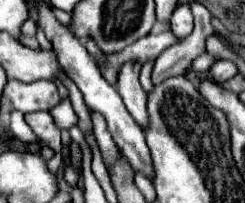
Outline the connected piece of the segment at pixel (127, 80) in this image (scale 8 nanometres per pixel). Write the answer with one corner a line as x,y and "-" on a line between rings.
126,63
120,69
120,79
118,79
118,91
126,103
126,109
130,111
130,115
136,119
136,123
142,129
150,127
150,119
148,119
148,109
146,109
146,91
142,89
140,81
140,63

